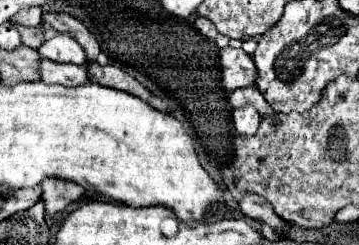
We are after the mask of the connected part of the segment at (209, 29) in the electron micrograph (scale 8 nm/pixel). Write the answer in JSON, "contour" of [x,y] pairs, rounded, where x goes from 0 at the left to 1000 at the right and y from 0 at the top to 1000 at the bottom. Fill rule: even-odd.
{"contour":[[[552,69],[552,78],[546,78],[546,110],[552,110],[552,127],[557,127],[563,143],[574,143],[574,151],[591,159],[591,167],[596,167],[602,143],[607,143],[596,94],[591,94],[585,78],[574,78],[574,69]]]}

